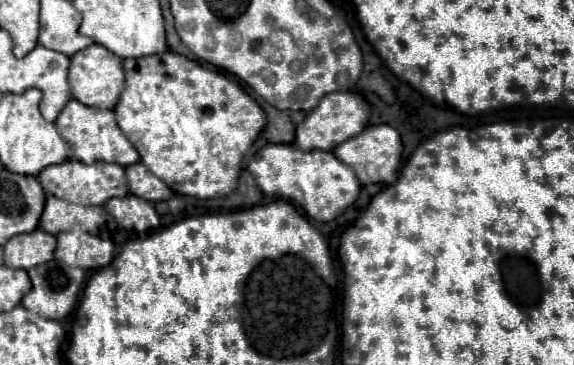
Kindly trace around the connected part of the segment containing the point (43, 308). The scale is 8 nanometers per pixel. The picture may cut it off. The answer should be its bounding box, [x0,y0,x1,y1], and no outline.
[22,260,86,320]

